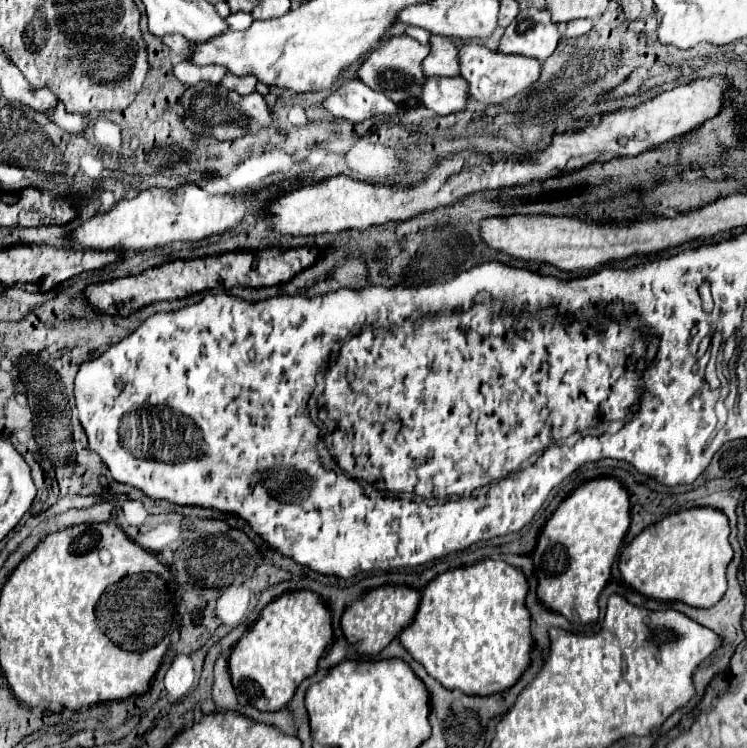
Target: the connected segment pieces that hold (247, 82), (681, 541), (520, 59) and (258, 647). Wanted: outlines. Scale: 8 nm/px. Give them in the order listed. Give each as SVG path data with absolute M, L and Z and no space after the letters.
M227 74L221 84L229 90L235 90L239 94L249 94L255 90L255 84L257 84L257 78L253 76L233 76L233 74Z
M689 508L647 526L635 536L619 554L619 572L633 590L647 598L711 608L727 590L725 570L731 558L727 518L713 508Z
M465 42L459 46L457 60L459 60L459 74L467 82L469 94L473 94L475 100L481 100L487 104L499 104L507 98L513 98L517 92L535 84L541 76L541 62L537 62L535 58L491 52L487 50L487 46L473 44L473 42Z
M309 590L285 592L279 598L271 600L263 610L259 620L247 630L247 634L233 646L229 656L229 676L235 686L239 704L249 704L263 712L273 712L283 708L295 694L295 688L317 670L317 662L323 656L327 644L333 640L331 614L321 604L319 596Z

